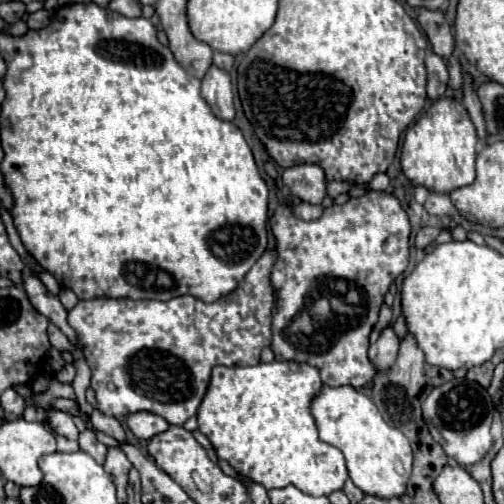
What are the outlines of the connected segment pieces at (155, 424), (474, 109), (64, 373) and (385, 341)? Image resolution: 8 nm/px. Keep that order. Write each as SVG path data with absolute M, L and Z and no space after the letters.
M139 411L139 413L133 413L133 415L127 417L127 427L131 429L131 433L135 437L149 441L151 437L167 431L169 423L159 415L153 415L153 413L147 413L147 411Z
M465 77L465 97L463 97L463 101L465 101L465 109L467 109L471 121L477 129L479 139L487 141L489 133L487 133L487 125L485 125L485 119L483 119L483 113L481 113L481 103L479 103L473 87L471 87L471 77Z
M67 363L67 365L63 365L63 367L55 373L55 379L57 379L59 383L72 384L75 378L75 373L77 373L75 365L73 365L73 363Z
M389 325L387 329L381 331L377 343L369 347L369 359L375 363L375 367L379 371L385 371L393 365L397 351L399 351L399 337L393 331L393 327Z

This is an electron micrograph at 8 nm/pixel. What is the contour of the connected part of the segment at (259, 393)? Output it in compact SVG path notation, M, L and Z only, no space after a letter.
M271 361L253 367L223 367L217 365L211 373L209 389L199 405L199 431L211 441L219 459L225 459L235 471L247 475L265 489L295 485L299 491L319 497L343 489L349 473L345 457L339 449L319 441L317 425L311 415L311 401L321 391L323 381L319 369L297 361Z

